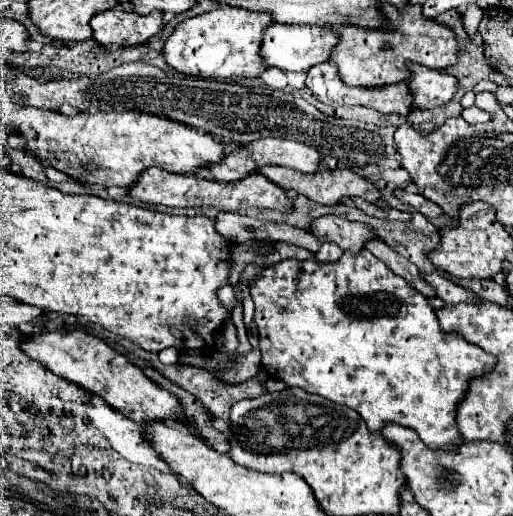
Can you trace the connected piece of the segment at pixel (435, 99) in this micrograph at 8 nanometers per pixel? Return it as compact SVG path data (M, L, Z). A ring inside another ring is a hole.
M411 64L409 68L413 74L413 78L409 80L413 92L413 108L423 110L423 108L435 108L451 102L459 86L455 76L447 72L423 68L417 64Z

